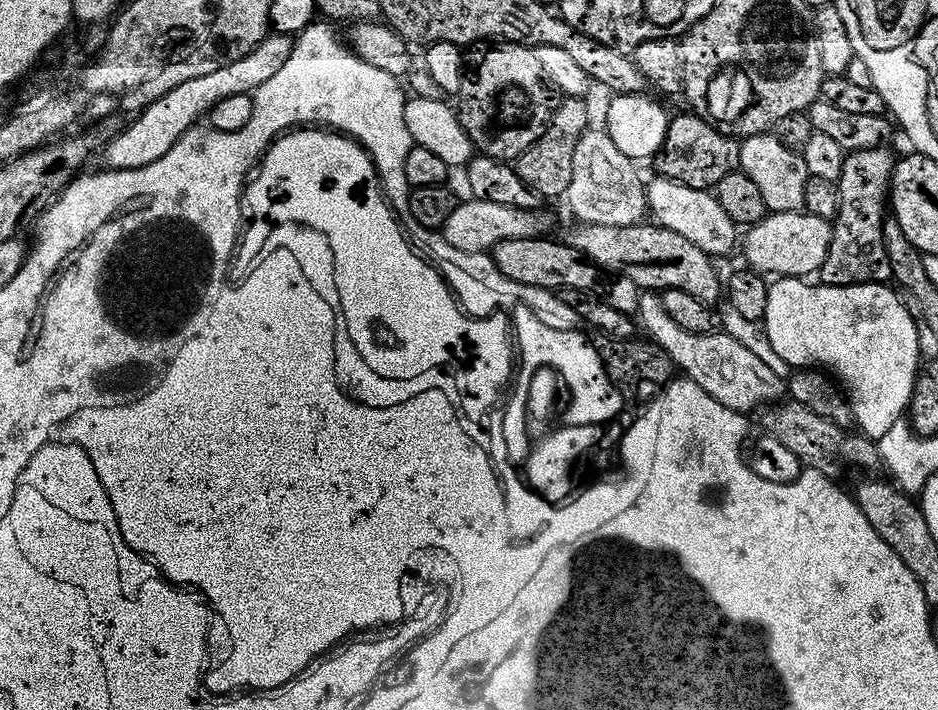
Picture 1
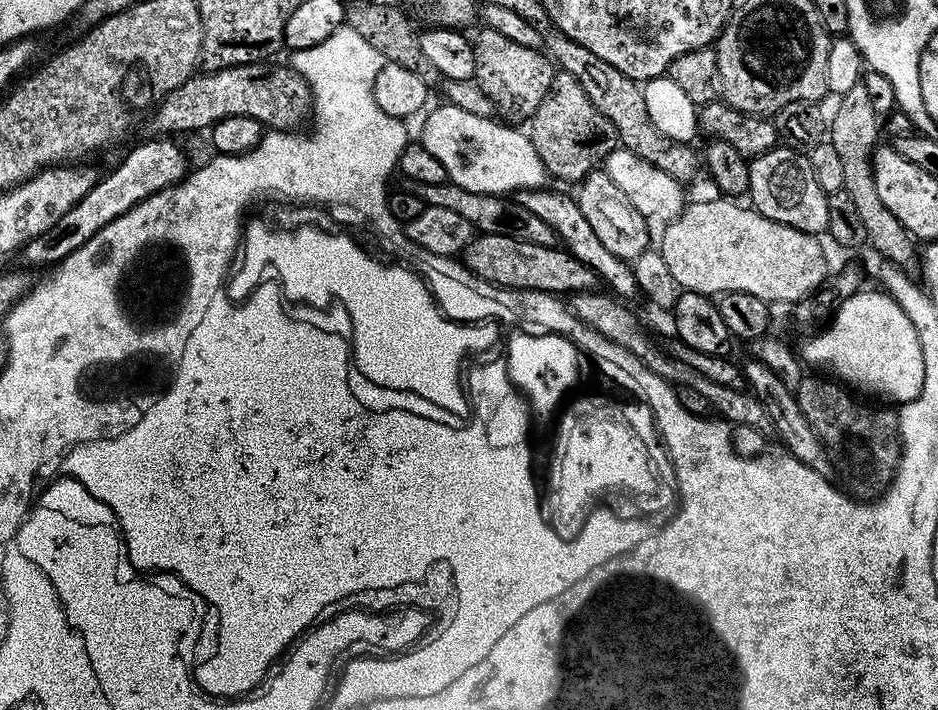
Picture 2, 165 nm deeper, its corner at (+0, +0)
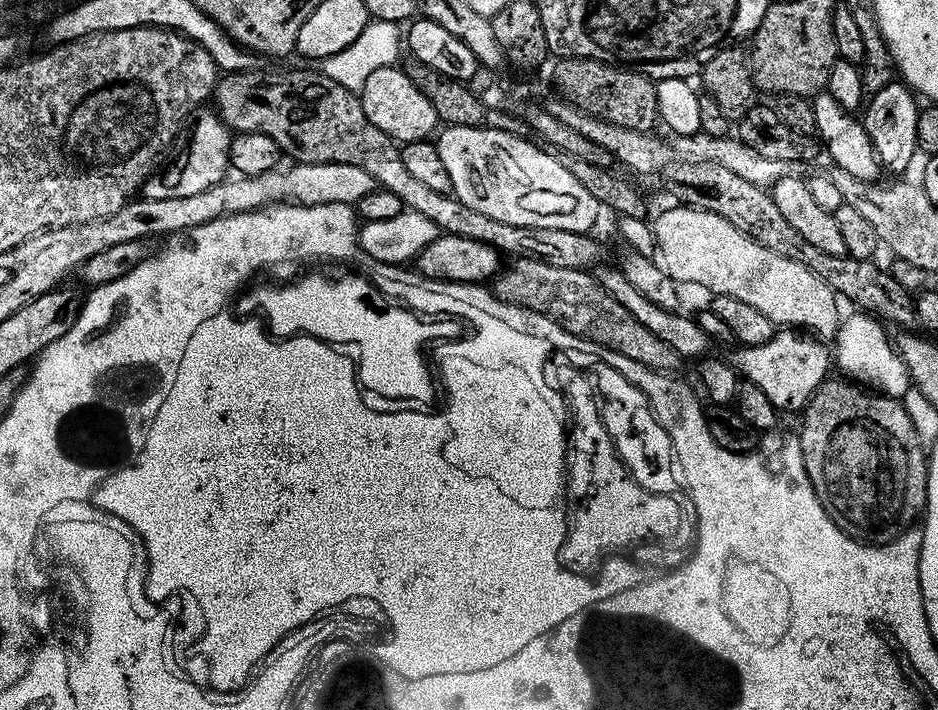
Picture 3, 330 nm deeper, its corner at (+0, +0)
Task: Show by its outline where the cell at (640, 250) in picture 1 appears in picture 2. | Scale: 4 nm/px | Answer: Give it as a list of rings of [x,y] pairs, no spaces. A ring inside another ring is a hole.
[[[454,183],[438,186],[415,185],[418,198],[424,200],[427,207],[442,206],[442,210],[454,210],[461,218],[470,222],[473,230],[480,234],[502,234],[502,238],[518,238],[518,242],[534,242],[534,246],[557,247],[558,241],[554,230],[537,218],[526,206],[516,203],[515,199],[490,194],[474,194],[474,190],[462,190],[462,186]]]

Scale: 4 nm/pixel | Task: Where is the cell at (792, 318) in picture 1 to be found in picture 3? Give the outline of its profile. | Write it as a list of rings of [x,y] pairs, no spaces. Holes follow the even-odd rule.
[[[856,314],[843,321],[836,332],[834,343],[834,364],[841,368],[845,377],[893,398],[902,398],[908,392],[910,381],[908,367],[896,352],[896,345],[884,333],[885,325],[868,314]]]

